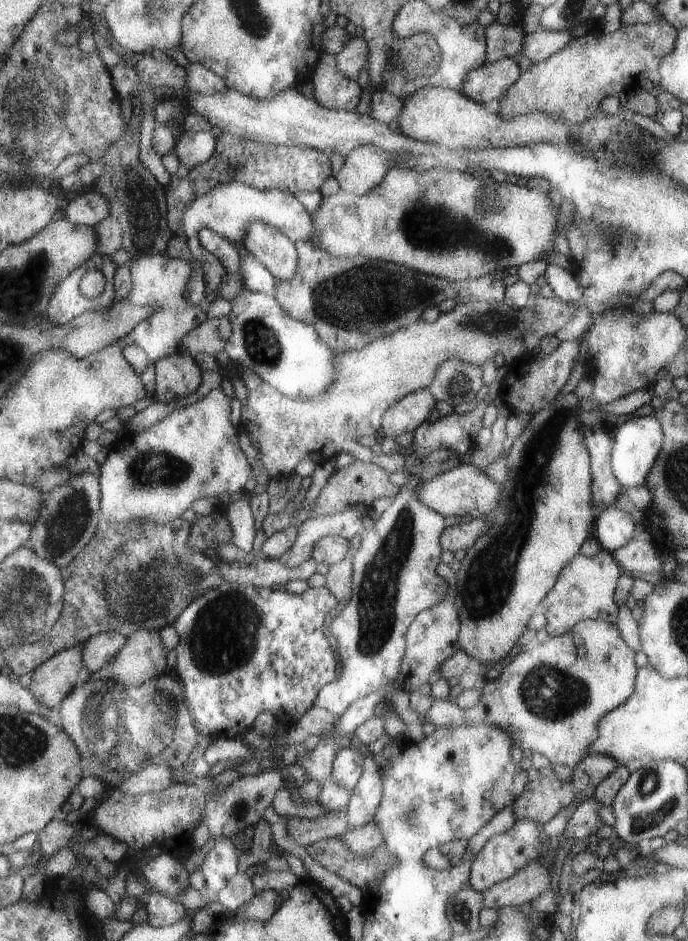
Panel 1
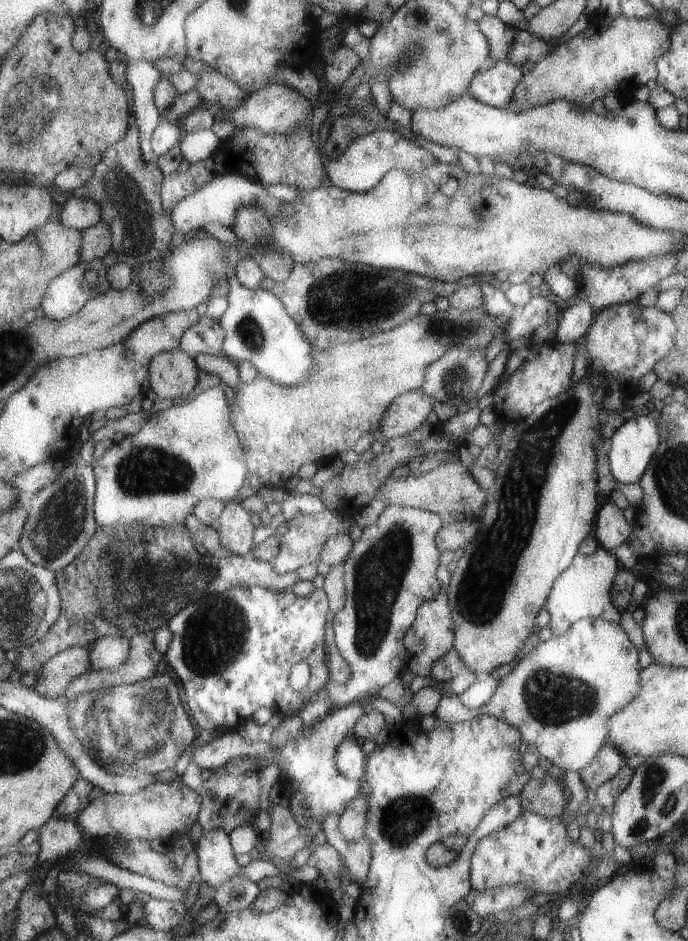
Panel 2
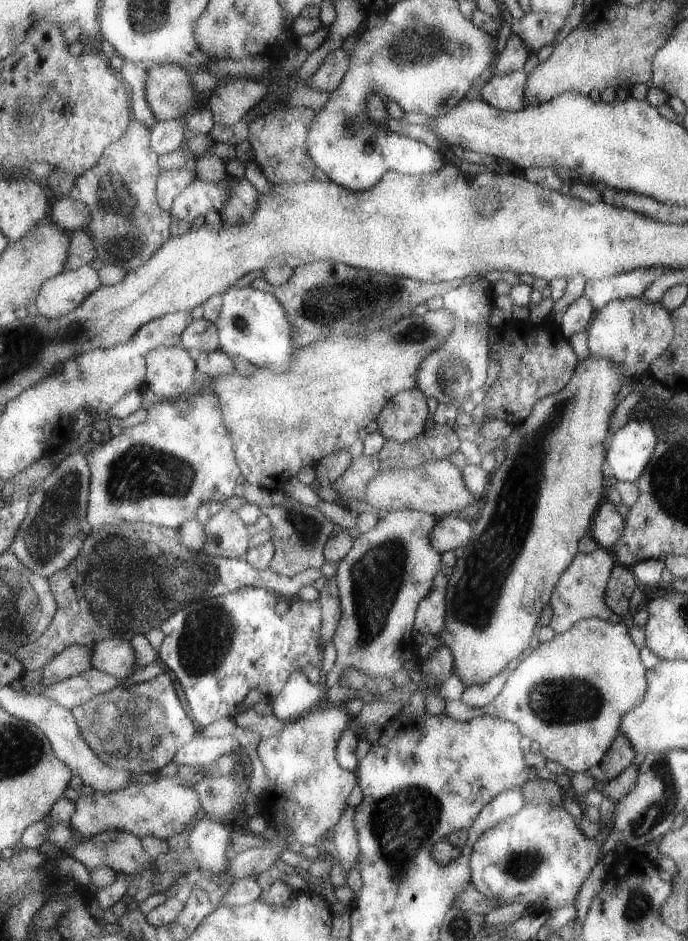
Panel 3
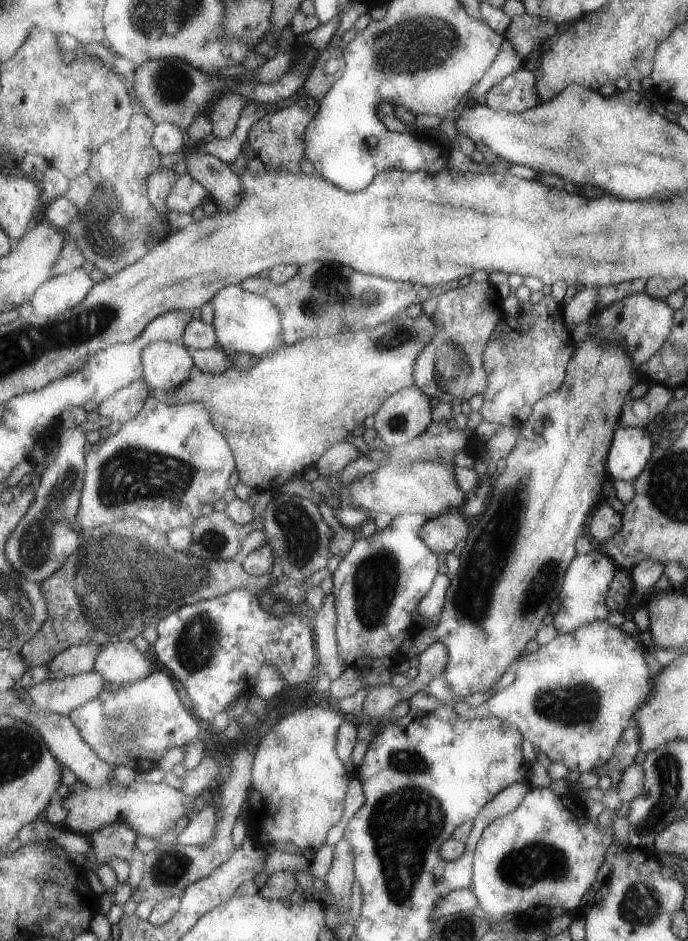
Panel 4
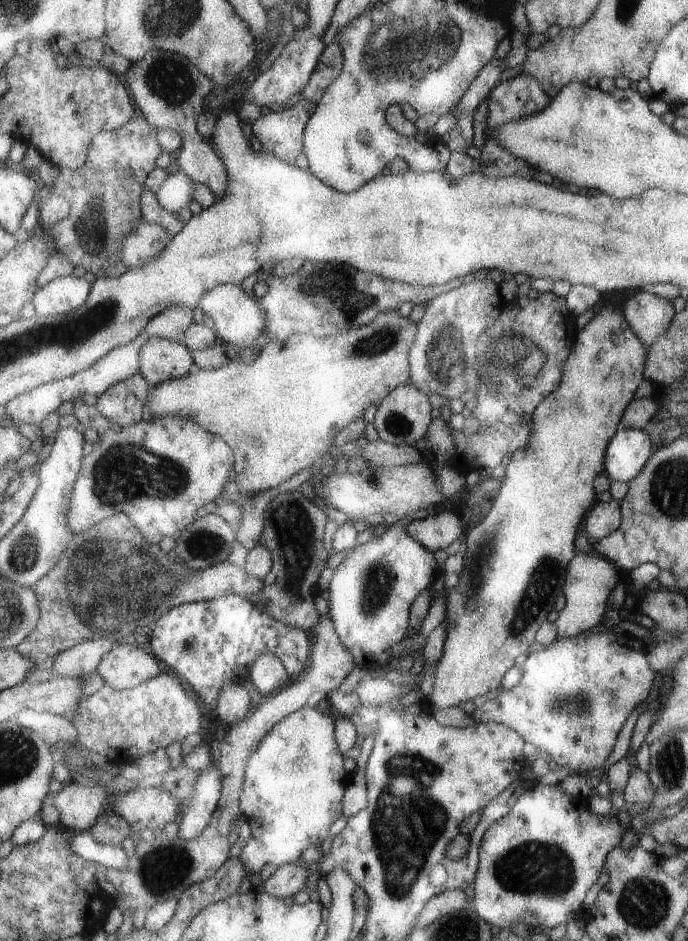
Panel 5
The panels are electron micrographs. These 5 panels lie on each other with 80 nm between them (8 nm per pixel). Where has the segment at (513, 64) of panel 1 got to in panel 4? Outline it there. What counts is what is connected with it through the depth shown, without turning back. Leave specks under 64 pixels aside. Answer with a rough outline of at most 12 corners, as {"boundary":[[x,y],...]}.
{"boundary":[[523,67],[495,84],[483,102],[525,112],[543,102],[534,71]]}

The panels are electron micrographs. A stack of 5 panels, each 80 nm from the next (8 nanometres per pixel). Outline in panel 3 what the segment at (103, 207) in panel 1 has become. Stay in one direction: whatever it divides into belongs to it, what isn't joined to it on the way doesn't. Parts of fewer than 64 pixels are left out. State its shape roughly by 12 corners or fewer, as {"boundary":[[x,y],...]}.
{"boundary":[[70,196],[58,197],[52,222],[67,231],[83,231],[90,208]]}

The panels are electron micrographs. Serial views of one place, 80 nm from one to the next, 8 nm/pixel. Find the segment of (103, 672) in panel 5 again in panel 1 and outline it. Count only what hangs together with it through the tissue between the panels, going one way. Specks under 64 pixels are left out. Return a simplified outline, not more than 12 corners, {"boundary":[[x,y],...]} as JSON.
{"boundary":[[120,632],[83,644],[83,662],[96,673],[127,644]]}

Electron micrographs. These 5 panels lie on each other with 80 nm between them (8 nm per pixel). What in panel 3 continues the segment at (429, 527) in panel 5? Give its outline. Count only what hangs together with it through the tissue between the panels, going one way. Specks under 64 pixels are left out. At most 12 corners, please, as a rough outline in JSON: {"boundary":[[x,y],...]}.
{"boundary":[[458,514],[440,519],[432,545],[441,553],[464,547],[473,524]]}

